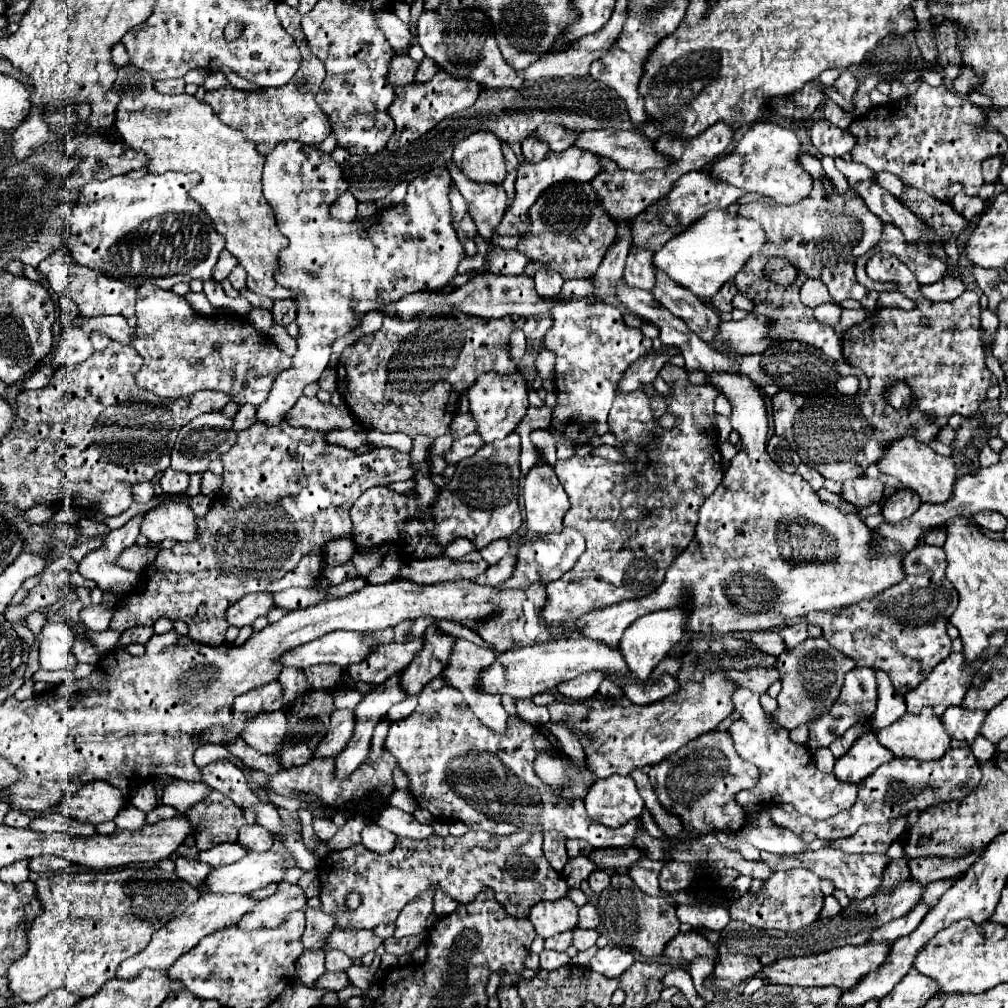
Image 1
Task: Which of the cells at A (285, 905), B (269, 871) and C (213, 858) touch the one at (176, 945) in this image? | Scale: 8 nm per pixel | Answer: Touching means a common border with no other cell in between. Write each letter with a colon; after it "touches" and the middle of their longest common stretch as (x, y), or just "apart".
A: touches (248, 911)
B: touches (227, 893)
C: apart

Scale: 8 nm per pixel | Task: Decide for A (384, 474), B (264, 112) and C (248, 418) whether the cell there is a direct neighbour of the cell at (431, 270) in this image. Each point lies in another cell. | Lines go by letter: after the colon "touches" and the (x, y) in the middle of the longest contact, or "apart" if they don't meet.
A: touches (269, 425)
B: touches (290, 139)
C: touches (255, 414)

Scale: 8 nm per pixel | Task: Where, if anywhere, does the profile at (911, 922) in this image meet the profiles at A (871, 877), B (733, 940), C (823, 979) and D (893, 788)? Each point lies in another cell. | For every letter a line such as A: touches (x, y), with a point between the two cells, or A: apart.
A: apart
B: touches (893, 919)
C: touches (881, 941)
D: apart

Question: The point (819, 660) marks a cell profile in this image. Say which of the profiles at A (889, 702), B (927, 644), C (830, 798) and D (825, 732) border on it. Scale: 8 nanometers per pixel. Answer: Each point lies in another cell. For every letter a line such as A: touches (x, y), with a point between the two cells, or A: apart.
A: apart
B: touches (840, 651)
C: touches (778, 724)
D: touches (836, 699)

